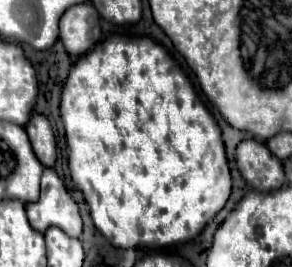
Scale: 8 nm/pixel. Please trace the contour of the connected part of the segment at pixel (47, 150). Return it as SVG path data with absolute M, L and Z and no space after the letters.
M32 114L30 122L26 124L26 134L30 136L34 154L44 166L54 166L56 162L56 140L52 126L44 114Z

